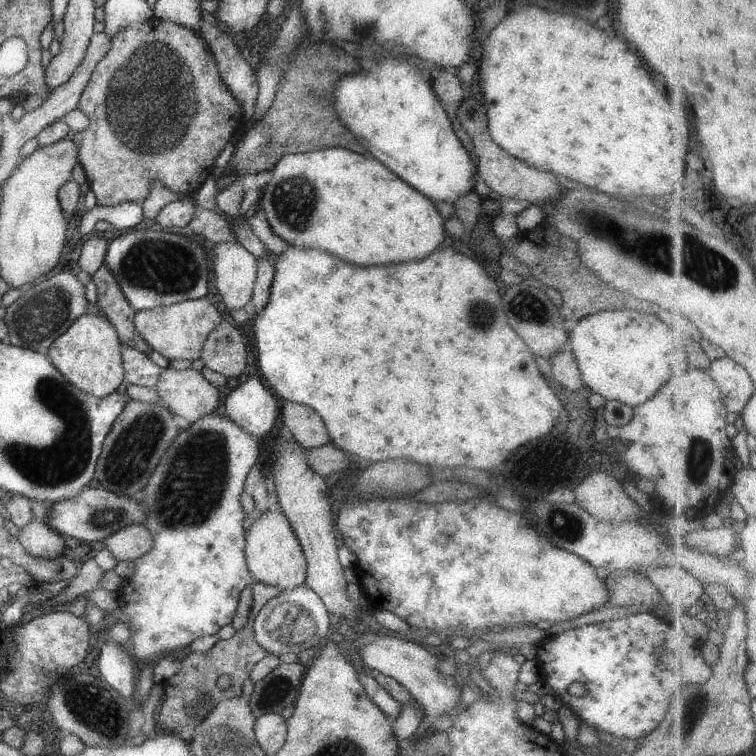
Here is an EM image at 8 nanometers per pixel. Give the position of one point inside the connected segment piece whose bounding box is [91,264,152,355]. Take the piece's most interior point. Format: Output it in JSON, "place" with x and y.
{"place":[111,303]}

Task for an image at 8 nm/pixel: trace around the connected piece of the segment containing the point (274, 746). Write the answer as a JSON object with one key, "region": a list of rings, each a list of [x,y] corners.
{"region":[[[266,713],[254,720],[254,738],[265,755],[273,755],[283,745],[286,720],[279,713]]]}

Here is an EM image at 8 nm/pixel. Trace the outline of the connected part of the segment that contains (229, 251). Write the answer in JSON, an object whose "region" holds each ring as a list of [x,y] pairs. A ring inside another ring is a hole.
{"region":[[[217,243],[209,252],[215,288],[227,311],[247,308],[257,273],[256,259],[238,243]]]}

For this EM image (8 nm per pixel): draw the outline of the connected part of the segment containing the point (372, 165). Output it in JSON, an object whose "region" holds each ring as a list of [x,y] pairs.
{"region":[[[326,147],[279,158],[271,175],[271,180],[260,191],[257,205],[265,213],[270,230],[291,247],[323,250],[347,264],[379,266],[423,260],[447,235],[443,230],[445,219],[437,211],[435,202],[400,180],[373,157]]]}

